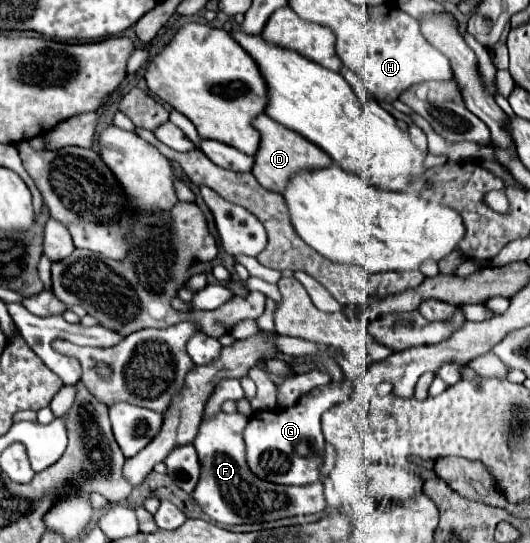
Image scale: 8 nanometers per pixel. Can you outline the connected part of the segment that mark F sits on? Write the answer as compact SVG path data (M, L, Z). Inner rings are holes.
M217 413L213 421L201 423L199 435L193 441L201 463L201 479L193 491L193 499L197 501L197 505L221 525L261 523L323 511L325 495L321 483L289 487L269 483L253 475L243 451L243 429L247 423L249 417L245 417L243 413Z

